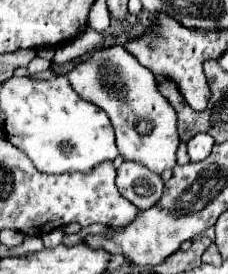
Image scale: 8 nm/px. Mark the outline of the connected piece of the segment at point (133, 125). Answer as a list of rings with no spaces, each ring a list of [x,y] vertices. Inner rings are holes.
[[[116,44],[92,52],[84,62],[68,72],[68,80],[80,98],[96,104],[108,114],[116,132],[116,146],[126,160],[140,162],[156,174],[162,174],[166,168],[176,166],[176,148],[180,144],[176,130],[176,112],[160,94],[152,72],[148,72],[148,68],[144,68],[124,46]],[[106,66],[116,72],[120,86],[104,86],[102,68]]]

